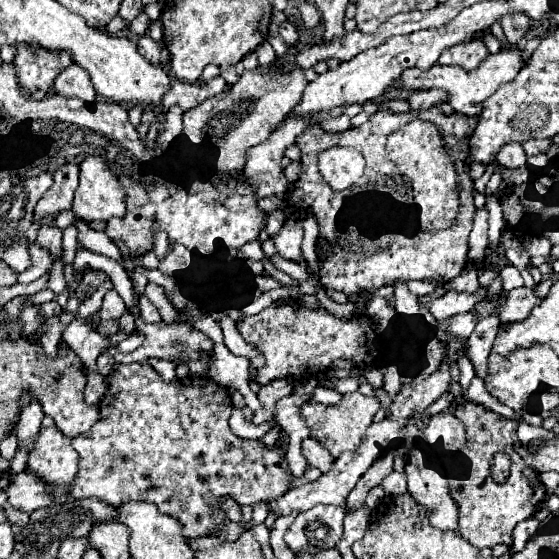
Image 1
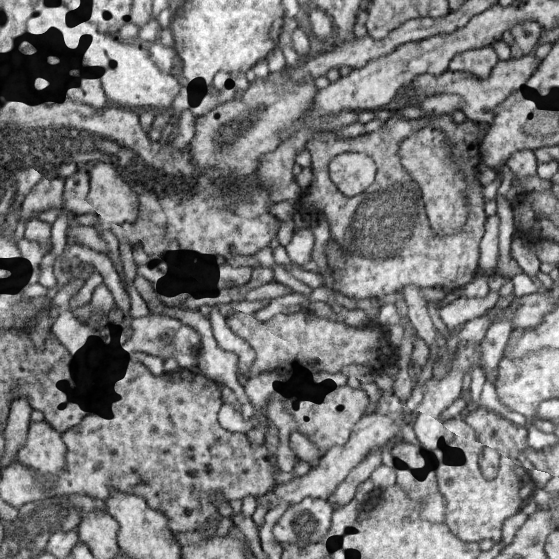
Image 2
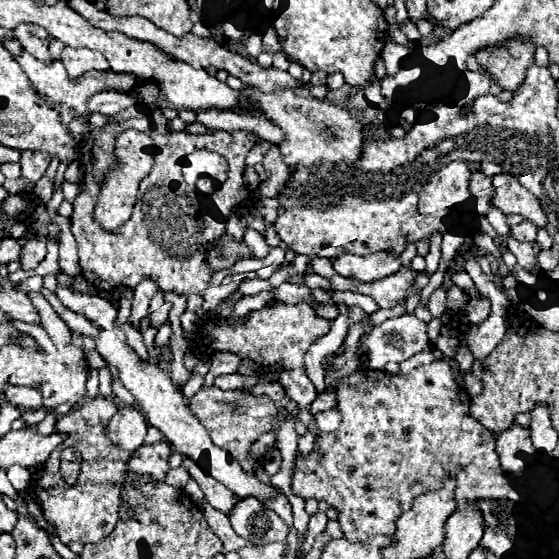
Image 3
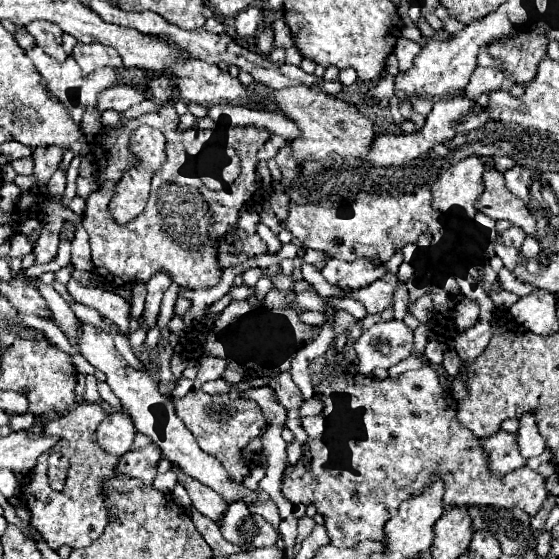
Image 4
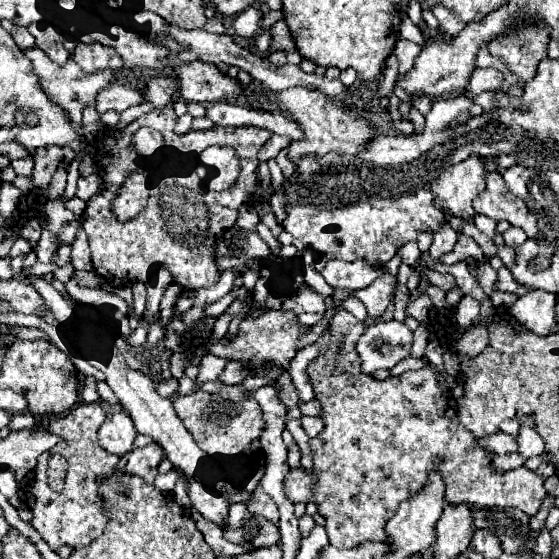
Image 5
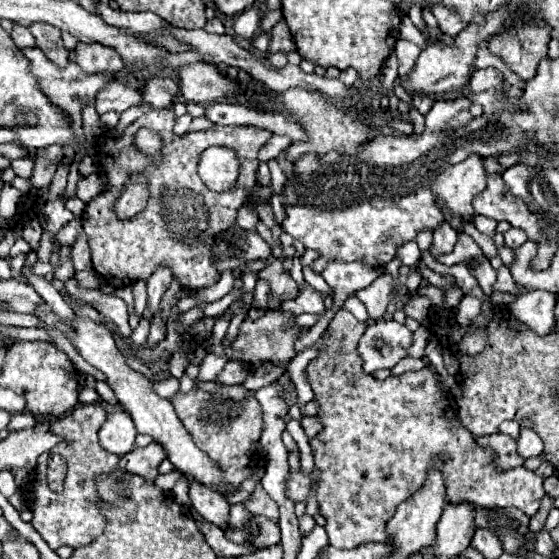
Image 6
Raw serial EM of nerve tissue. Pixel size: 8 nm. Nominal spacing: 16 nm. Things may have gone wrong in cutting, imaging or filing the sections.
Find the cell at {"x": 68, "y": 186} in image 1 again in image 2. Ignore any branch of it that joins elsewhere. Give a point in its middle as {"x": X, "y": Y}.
{"x": 47, "y": 193}

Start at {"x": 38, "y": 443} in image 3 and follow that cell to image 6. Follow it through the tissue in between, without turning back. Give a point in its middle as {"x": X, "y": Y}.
{"x": 22, "y": 449}

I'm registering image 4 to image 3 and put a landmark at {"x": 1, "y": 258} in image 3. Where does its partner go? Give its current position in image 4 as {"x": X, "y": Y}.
{"x": 14, "y": 253}

